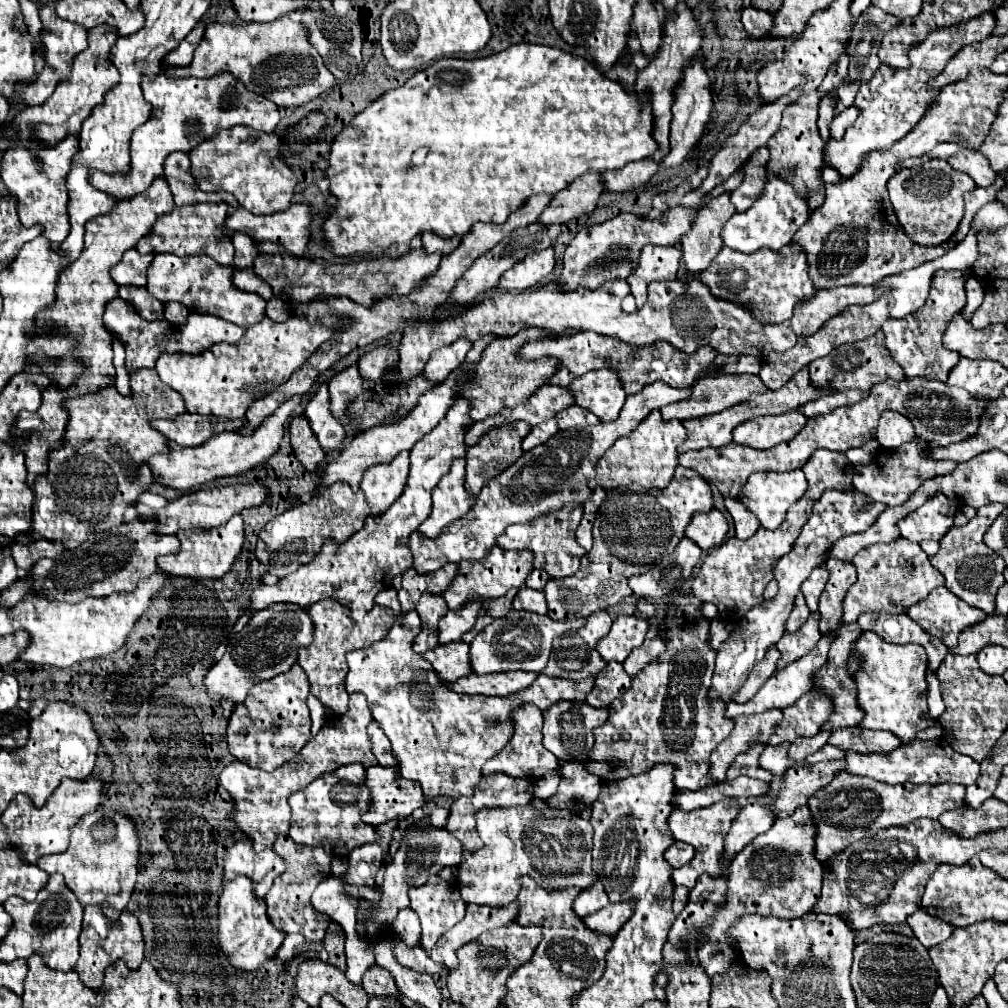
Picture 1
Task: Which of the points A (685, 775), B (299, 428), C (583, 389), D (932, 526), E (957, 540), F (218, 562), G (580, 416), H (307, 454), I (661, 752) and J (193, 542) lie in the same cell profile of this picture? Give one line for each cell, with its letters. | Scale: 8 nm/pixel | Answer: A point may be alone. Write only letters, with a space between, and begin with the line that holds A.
A I
B H
C
D
E
F J
G

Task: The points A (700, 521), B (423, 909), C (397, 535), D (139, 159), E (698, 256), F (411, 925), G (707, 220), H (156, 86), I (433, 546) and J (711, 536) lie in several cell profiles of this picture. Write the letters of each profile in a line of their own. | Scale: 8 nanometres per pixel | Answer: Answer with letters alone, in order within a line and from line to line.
A J
B
C
D H
E G
F
I

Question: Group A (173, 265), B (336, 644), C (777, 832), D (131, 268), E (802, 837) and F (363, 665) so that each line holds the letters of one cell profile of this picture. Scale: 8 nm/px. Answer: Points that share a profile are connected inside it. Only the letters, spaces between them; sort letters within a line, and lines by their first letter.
A
B
C E
D
F

